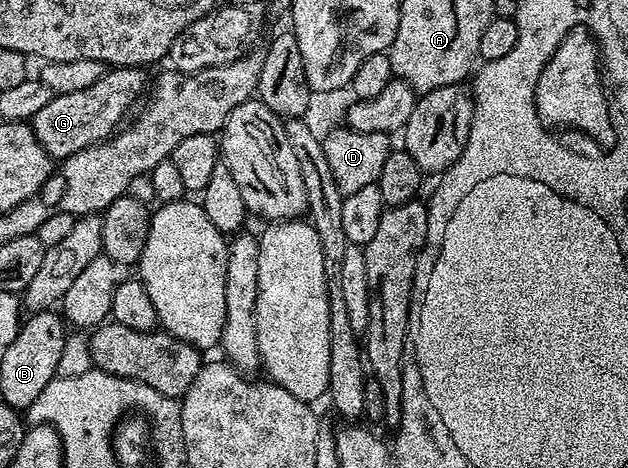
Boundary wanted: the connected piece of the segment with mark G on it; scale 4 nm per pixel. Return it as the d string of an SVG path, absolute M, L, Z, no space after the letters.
M110 67L103 74L103 78L95 82L95 86L87 86L87 90L78 90L75 94L53 96L51 102L31 119L35 138L39 138L43 150L47 150L47 154L57 162L66 160L79 150L87 150L92 144L109 139L122 127L121 119L130 115L129 107L137 99L142 99L147 88L145 74L145 68Z

